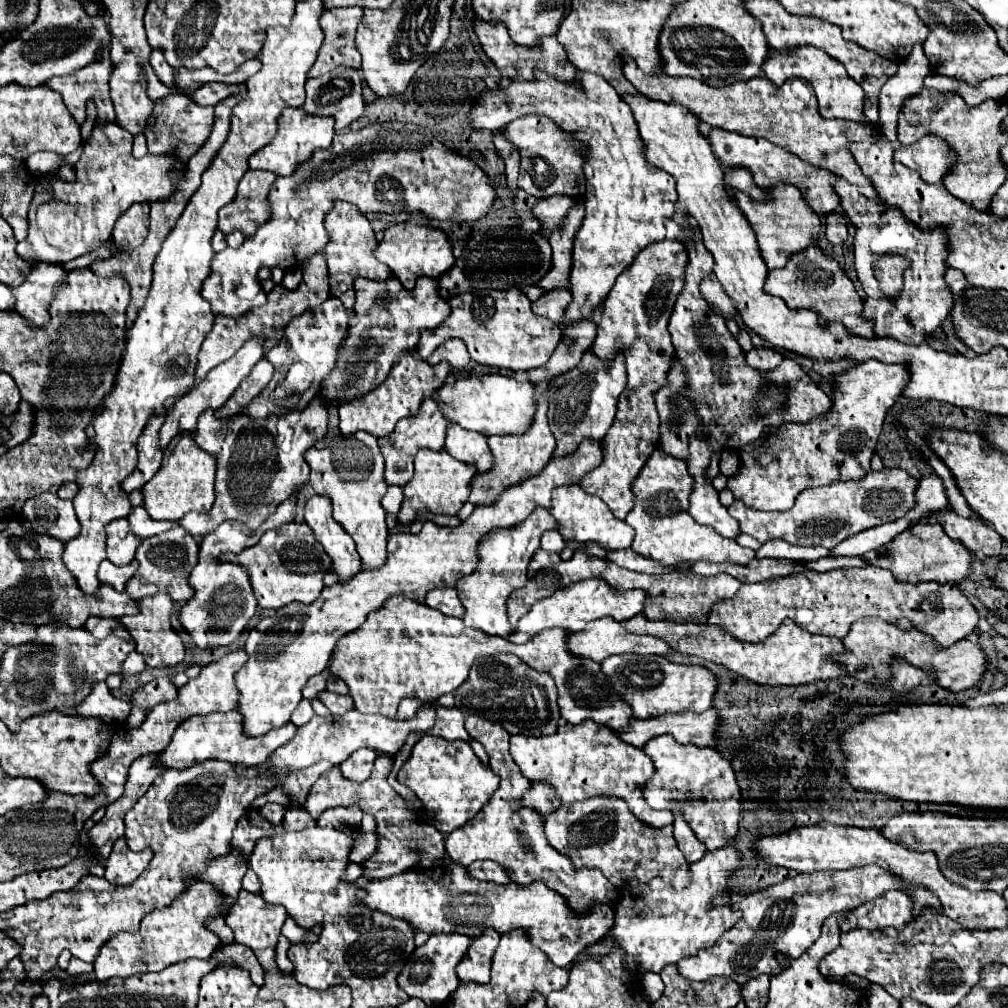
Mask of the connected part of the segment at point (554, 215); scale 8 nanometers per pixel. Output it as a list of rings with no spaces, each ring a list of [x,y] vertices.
[[[554,195],[548,199],[542,199],[540,203],[534,205],[532,213],[534,217],[538,217],[542,223],[548,223],[550,227],[560,227],[564,215],[568,213],[568,209],[574,205],[574,199],[564,197],[564,195]]]

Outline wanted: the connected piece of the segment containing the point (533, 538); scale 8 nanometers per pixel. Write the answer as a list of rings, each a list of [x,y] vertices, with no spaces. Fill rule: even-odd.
[[[536,507],[536,511],[524,523],[518,523],[516,527],[508,527],[508,529],[496,529],[496,531],[490,531],[488,535],[484,535],[484,539],[480,541],[480,547],[478,547],[476,571],[472,575],[468,575],[466,579],[460,579],[460,583],[456,587],[458,597],[460,597],[462,605],[466,607],[464,623],[468,627],[476,627],[476,629],[482,629],[484,633],[492,633],[492,635],[510,635],[512,627],[506,617],[506,599],[510,597],[510,593],[514,589],[526,585],[528,563],[530,563],[532,555],[536,553],[536,549],[540,547],[542,533],[548,529],[556,529],[554,521],[556,519],[550,517],[548,509]]]

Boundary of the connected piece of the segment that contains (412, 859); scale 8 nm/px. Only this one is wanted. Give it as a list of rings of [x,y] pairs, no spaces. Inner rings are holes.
[[[380,755],[380,757],[376,757],[372,775],[364,783],[352,783],[350,779],[344,779],[344,775],[340,775],[340,767],[332,767],[324,775],[320,775],[320,779],[312,785],[308,799],[304,801],[304,809],[314,819],[318,819],[324,809],[336,807],[336,805],[342,805],[342,807],[358,805],[364,813],[370,813],[376,817],[378,849],[372,857],[368,857],[364,861],[366,877],[372,877],[372,879],[392,877],[392,875],[398,875],[412,867],[420,867],[420,869],[432,867],[446,853],[442,833],[436,831],[432,825],[424,823],[416,813],[408,811],[404,799],[388,785],[386,777],[388,777],[390,769],[392,769],[392,759]]]

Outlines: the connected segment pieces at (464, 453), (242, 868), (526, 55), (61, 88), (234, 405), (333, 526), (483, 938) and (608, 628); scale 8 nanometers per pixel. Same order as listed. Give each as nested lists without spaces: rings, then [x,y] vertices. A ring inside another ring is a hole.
[[[456,425],[448,427],[444,449],[464,463],[474,463],[478,471],[488,471],[494,463],[488,437],[480,435],[478,431],[466,431]]]
[[[232,849],[226,857],[208,863],[208,869],[200,879],[212,883],[218,891],[222,891],[230,899],[228,903],[234,903],[238,891],[242,889],[240,879],[244,877],[246,871],[248,871],[248,863],[244,859],[244,853],[240,849]]]
[[[480,19],[474,23],[474,31],[476,31],[486,55],[498,65],[502,77],[522,75],[524,79],[534,79],[534,71],[540,69],[540,71],[546,71],[548,75],[554,75],[560,81],[576,85],[576,71],[578,69],[572,63],[568,63],[568,57],[564,55],[564,49],[556,41],[556,37],[544,37],[540,47],[524,47],[524,45],[512,43],[512,37],[508,35],[508,29],[504,29],[502,23],[484,23]]]
[[[104,57],[102,61],[90,63],[88,67],[84,67],[74,75],[52,77],[48,79],[46,85],[62,95],[68,111],[72,113],[78,125],[82,125],[86,119],[88,101],[96,103],[98,119],[102,123],[114,123],[116,113],[110,99],[110,87],[108,87],[110,73],[112,73],[112,61]]]
[[[260,359],[256,367],[250,371],[250,375],[234,391],[234,395],[224,403],[224,407],[216,411],[216,417],[224,419],[244,413],[244,407],[248,407],[248,403],[252,403],[252,399],[256,399],[256,395],[260,395],[260,391],[264,391],[264,387],[270,383],[272,373],[274,373],[272,363],[268,359]]]
[[[314,495],[306,501],[306,523],[332,557],[332,571],[340,575],[340,581],[348,581],[360,571],[360,557],[354,539],[336,519],[332,519],[332,501],[328,497]]]
[[[484,929],[484,933],[476,939],[472,939],[472,945],[460,965],[456,967],[458,979],[462,983],[474,981],[474,983],[488,983],[490,979],[490,961],[494,955],[494,949],[498,947],[500,933],[492,929]]]
[[[604,617],[588,623],[584,631],[570,635],[568,649],[578,657],[590,657],[600,663],[616,653],[666,655],[672,647],[654,635],[632,635],[624,631],[624,625],[616,625],[614,619]]]

